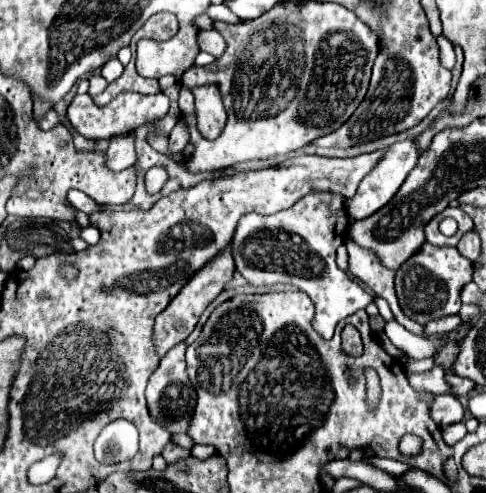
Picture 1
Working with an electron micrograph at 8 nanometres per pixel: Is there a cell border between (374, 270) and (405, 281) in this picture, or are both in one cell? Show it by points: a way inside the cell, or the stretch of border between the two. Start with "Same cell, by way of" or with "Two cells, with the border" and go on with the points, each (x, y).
Two cells, with the border (396, 271), (395, 291), (402, 312), (404, 312), (404, 314), (408, 316), (410, 320), (416, 321), (418, 324), (424, 325)

